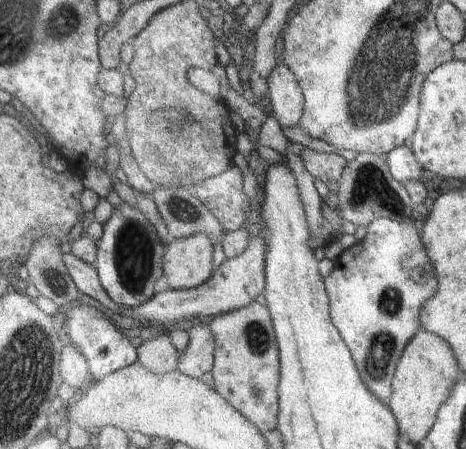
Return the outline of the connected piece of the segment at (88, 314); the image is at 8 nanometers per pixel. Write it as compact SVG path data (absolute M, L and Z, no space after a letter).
M98 305L80 307L80 309L74 309L72 313L68 313L68 327L70 327L70 335L72 335L78 351L88 361L91 382L107 379L108 375L113 375L116 371L121 371L139 362L137 348L126 339L124 333L112 323L105 314L105 310Z

